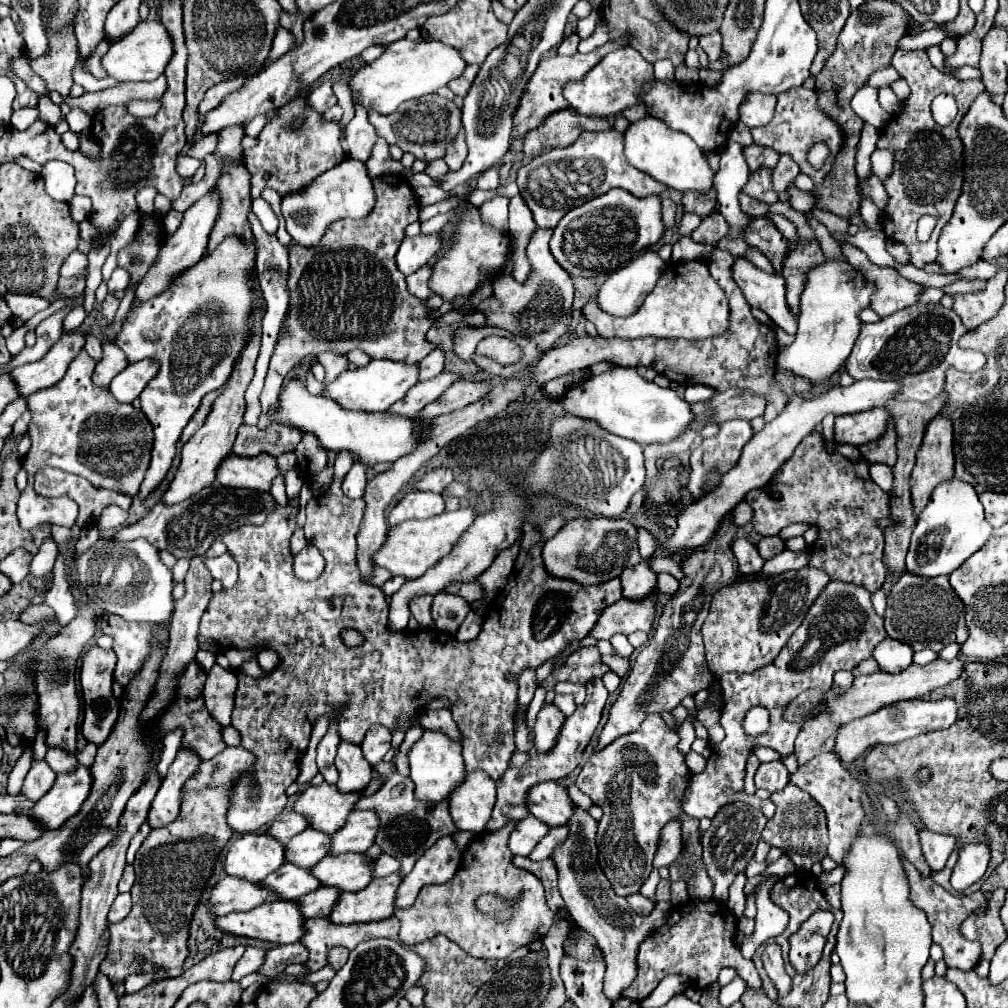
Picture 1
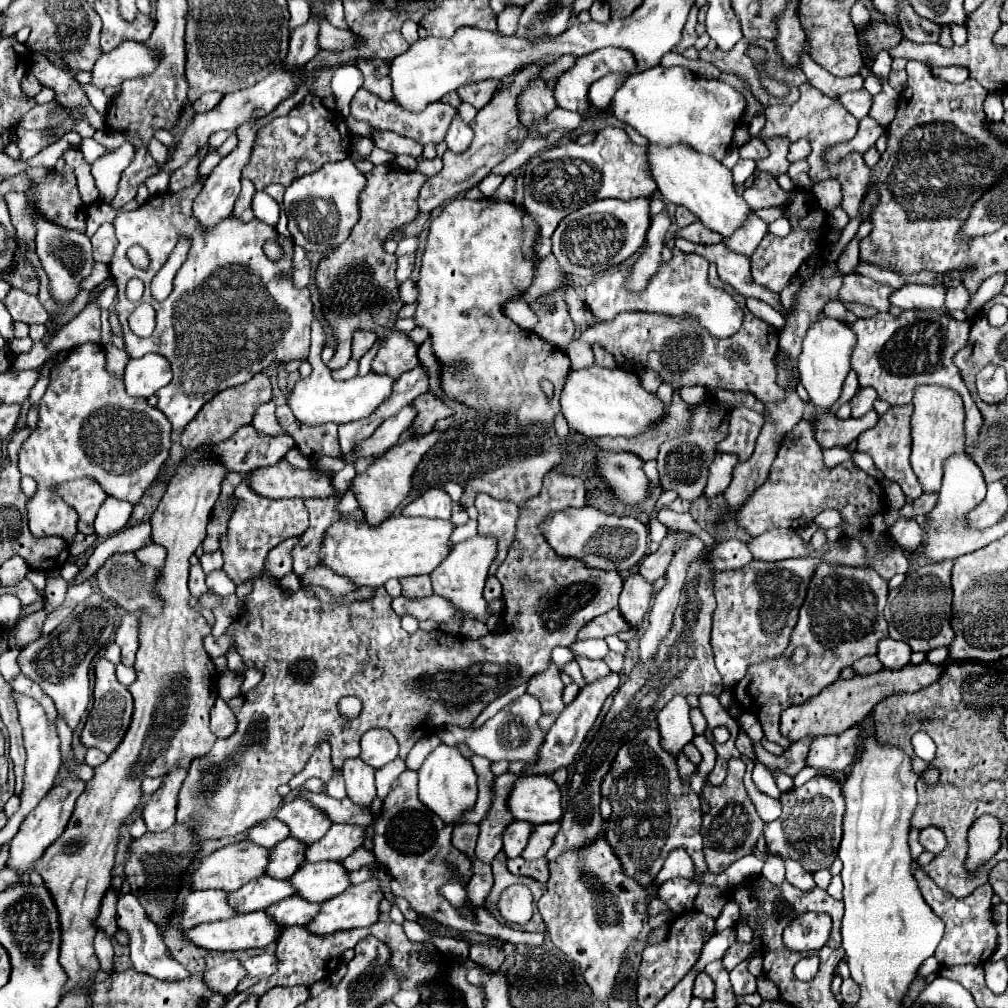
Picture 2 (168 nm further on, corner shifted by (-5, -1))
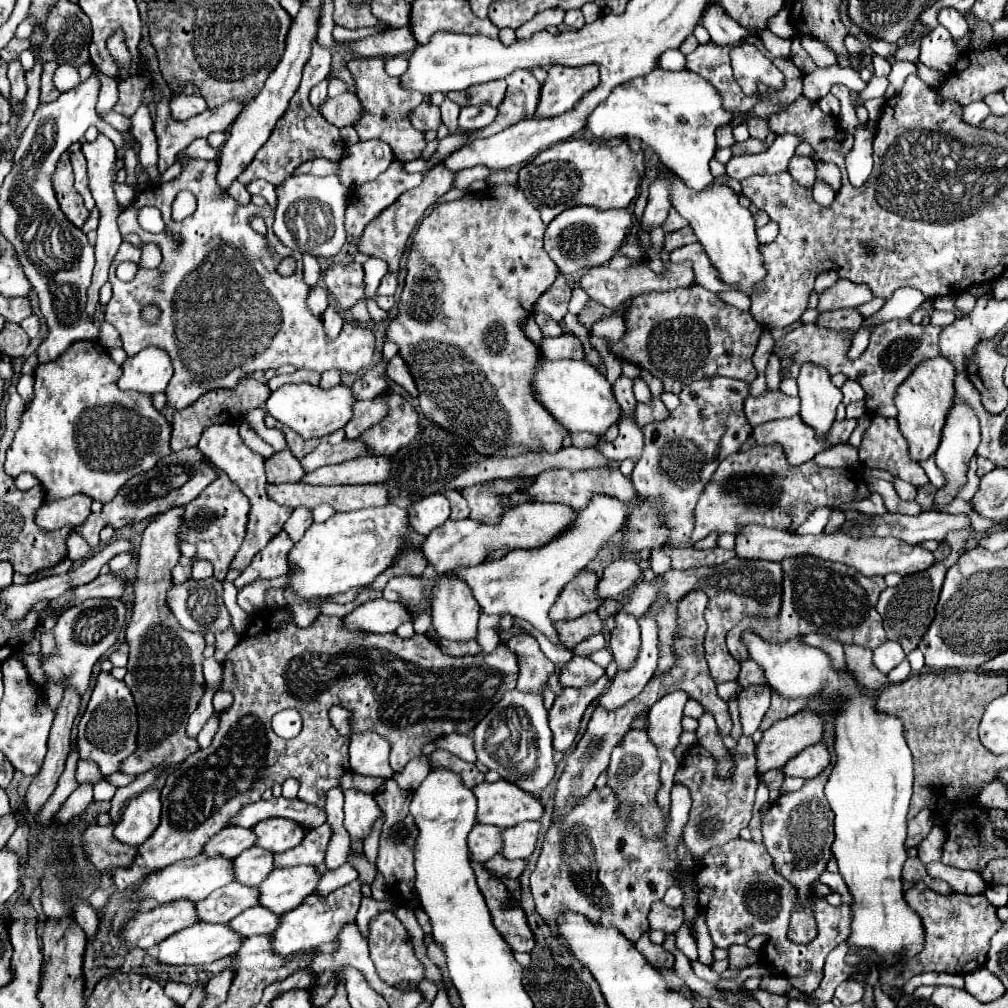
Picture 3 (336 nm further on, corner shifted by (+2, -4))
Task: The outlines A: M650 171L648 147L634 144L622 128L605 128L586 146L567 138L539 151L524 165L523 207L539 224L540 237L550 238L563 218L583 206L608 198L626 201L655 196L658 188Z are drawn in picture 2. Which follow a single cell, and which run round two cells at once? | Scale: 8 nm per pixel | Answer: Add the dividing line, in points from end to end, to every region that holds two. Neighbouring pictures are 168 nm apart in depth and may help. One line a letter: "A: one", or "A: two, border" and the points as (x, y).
A: one

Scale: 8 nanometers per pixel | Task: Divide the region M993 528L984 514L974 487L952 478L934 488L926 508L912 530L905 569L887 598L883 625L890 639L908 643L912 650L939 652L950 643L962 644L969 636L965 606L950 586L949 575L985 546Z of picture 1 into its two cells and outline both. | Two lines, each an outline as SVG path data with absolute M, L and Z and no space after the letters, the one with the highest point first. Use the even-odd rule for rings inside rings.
M956 478L943 481L934 488L929 503L917 517L905 557L906 572L925 578L949 576L985 546L992 531L974 487Z
M904 572L894 583L887 598L883 625L890 639L908 643L912 650L939 652L950 643L962 644L969 636L965 606L950 586L949 576L917 577Z

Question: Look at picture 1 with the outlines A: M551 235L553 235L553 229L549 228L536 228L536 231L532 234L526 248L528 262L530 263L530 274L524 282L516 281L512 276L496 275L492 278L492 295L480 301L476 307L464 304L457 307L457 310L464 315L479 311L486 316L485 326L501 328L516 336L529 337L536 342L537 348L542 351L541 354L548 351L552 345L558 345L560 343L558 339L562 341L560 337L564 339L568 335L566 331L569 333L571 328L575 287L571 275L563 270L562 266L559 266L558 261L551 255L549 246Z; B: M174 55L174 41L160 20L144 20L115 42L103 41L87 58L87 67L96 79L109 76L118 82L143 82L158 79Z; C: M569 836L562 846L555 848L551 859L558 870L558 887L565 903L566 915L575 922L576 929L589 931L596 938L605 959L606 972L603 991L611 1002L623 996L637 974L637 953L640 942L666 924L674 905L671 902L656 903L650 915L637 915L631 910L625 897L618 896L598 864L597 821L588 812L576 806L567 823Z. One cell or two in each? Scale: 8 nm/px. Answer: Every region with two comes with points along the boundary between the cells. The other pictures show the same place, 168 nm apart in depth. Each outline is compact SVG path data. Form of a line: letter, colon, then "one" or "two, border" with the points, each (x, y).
A: one
B: two, border (110, 42), (108, 49), (101, 59), (101, 67), (107, 75)
C: one

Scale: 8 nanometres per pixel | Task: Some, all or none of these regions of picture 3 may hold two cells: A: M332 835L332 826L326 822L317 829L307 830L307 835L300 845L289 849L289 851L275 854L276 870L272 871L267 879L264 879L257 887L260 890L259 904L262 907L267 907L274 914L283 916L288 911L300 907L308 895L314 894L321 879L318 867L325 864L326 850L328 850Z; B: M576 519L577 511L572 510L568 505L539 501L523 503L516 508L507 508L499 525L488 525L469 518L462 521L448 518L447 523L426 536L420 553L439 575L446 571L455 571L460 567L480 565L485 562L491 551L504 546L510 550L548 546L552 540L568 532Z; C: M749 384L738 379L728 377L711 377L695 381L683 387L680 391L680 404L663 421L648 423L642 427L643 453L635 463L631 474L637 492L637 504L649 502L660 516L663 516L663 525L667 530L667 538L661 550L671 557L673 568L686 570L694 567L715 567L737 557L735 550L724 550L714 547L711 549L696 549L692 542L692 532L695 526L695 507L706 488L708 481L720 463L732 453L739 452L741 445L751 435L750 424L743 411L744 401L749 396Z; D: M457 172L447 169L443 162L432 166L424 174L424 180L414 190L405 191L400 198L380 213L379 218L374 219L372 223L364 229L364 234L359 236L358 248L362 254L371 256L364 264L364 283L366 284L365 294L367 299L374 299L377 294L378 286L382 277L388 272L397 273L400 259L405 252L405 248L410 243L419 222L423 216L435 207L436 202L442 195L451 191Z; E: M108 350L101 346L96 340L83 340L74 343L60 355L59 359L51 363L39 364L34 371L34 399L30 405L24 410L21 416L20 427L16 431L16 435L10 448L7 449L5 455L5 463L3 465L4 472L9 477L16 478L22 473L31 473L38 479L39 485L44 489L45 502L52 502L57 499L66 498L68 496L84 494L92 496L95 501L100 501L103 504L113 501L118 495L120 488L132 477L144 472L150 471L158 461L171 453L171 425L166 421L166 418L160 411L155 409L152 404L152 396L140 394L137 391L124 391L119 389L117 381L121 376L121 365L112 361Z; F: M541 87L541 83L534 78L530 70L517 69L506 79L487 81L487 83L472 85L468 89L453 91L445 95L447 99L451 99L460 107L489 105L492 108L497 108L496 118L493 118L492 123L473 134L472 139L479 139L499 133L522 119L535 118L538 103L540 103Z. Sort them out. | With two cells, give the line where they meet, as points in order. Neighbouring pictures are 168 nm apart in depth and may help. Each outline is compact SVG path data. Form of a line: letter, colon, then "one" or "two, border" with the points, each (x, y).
A: two, border (317, 867), (311, 864), (304, 864), (277, 868)
B: one
C: two, border (663, 546), (665, 545), (670, 549), (693, 548)
D: two, border (371, 257), (382, 258), (387, 263), (389, 271)
E: one
F: two, border (505, 79), (504, 95), (497, 108)

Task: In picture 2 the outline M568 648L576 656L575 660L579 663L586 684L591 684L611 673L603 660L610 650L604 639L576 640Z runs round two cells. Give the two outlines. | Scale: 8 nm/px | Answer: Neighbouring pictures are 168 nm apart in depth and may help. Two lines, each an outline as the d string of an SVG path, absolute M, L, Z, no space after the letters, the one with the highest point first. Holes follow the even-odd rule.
M604 639L576 640L568 648L576 657L581 656L589 660L603 660L610 650Z
M581 656L576 657L575 660L579 663L586 684L591 684L591 682L595 682L611 673L604 660L589 660L589 658Z

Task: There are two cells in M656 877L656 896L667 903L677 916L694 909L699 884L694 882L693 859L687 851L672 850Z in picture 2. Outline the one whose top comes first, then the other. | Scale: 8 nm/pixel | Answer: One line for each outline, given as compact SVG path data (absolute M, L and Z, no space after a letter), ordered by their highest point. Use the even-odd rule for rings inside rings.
M682 849L669 851L664 863L663 868L656 877L655 884L661 885L663 882L673 878L685 878L694 881L694 863L687 851Z
M673 878L656 887L656 896L667 903L677 916L694 909L694 900L699 892L698 883L685 878Z

